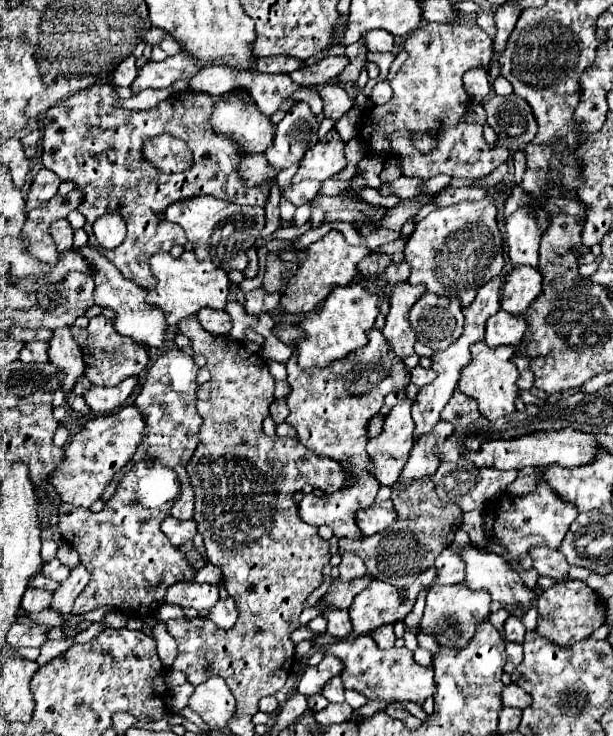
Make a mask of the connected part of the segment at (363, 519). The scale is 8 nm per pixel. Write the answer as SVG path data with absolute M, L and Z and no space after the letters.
M387 487L379 489L375 503L369 509L357 513L357 525L363 535L381 533L395 521L397 521L397 511L391 503L391 491Z

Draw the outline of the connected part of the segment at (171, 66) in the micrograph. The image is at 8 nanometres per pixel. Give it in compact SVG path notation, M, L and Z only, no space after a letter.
M181 53L175 57L167 57L161 63L147 61L139 69L137 79L131 83L131 91L133 95L137 95L143 89L165 89L171 87L171 83L177 79L189 81L197 71L197 63L193 63L187 55Z

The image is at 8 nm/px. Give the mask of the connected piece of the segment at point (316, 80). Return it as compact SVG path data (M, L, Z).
M341 55L341 57L325 57L325 59L321 59L319 63L315 63L315 65L311 65L311 67L293 71L289 77L291 77L297 85L301 85L301 87L315 87L315 85L323 85L323 83L327 83L329 79L337 77L347 63L349 63L349 61L347 61L345 55Z

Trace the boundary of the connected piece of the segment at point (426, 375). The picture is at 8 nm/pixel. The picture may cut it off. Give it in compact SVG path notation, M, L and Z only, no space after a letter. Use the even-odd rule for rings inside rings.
M419 365L415 369L411 369L411 383L417 385L419 389L425 387L429 381L433 381L433 377L435 377L435 371L433 369L423 369Z

